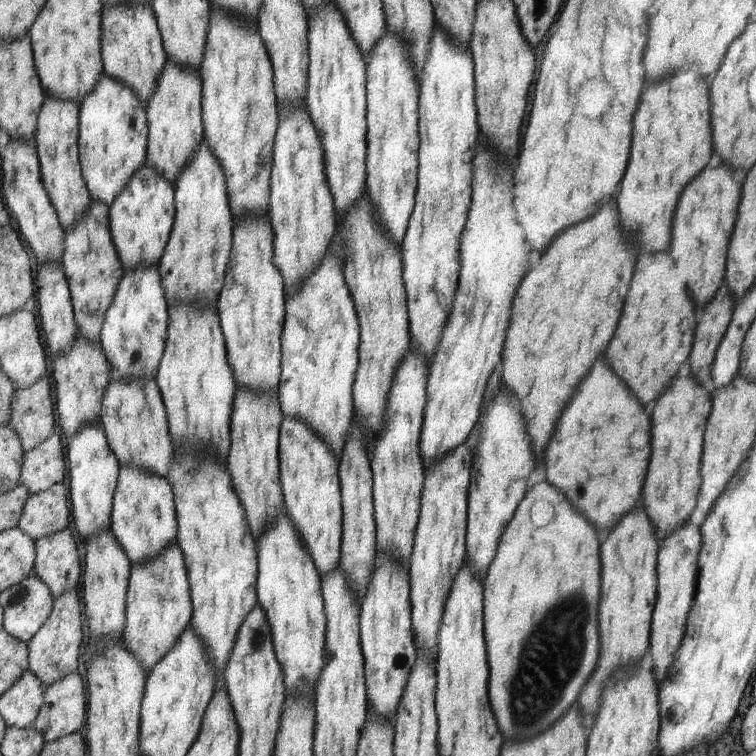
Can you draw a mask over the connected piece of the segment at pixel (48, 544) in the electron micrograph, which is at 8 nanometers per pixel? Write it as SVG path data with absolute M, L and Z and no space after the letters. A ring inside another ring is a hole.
M71 530L40 538L36 542L35 572L49 587L54 598L77 589L81 578L81 557Z

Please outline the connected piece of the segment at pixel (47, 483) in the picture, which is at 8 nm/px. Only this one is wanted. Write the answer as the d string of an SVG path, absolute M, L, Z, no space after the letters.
M59 432L33 450L24 453L21 485L25 485L31 495L45 492L57 483L67 480L63 438Z

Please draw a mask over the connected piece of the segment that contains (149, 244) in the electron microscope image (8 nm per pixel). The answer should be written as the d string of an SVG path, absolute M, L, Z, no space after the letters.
M148 162L129 181L117 200L110 206L110 230L119 258L127 271L138 267L155 267L163 258L176 222L176 187L168 179L158 175Z

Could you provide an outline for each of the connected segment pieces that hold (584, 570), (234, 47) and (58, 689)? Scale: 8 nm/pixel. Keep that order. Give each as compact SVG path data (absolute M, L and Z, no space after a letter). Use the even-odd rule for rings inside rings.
M537 477L521 504L517 507L516 516L508 524L504 536L500 540L499 550L484 578L484 631L488 645L488 665L490 666L489 694L493 712L496 714L502 735L512 743L522 743L538 737L557 724L577 702L577 696L583 684L593 674L593 666L597 660L597 600L599 600L599 542L595 536L593 525L589 524L573 506L565 493L543 477Z
M213 9L208 46L199 74L203 81L204 140L209 143L224 170L234 220L239 222L246 215L265 216L272 202L274 146L280 128L280 112L275 90L274 68L264 39L258 31L258 24L251 27L248 21L243 21L232 13Z
M81 672L70 674L63 680L56 682L55 685L45 688L45 704L42 706L40 716L37 717L36 724L33 726L36 731L44 735L47 743L65 738L70 734L81 731L83 724L87 720L87 690Z

